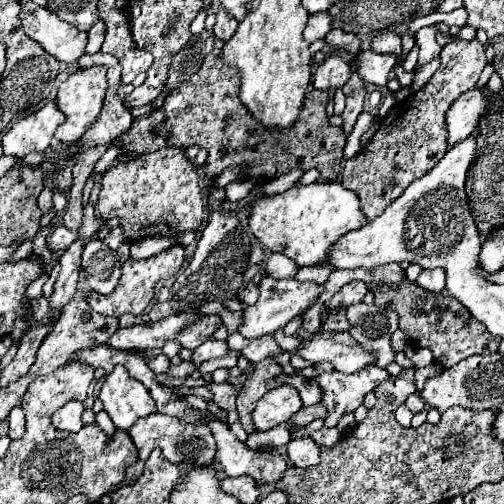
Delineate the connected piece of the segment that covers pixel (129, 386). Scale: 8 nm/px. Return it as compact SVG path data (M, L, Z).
M117 366L107 376L99 398L117 430L129 430L137 418L155 412L155 402L147 388L131 378L123 366Z

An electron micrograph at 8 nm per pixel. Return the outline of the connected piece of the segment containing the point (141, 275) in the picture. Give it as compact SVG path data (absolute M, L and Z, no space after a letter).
M175 244L175 246L171 246L171 248L167 248L167 250L159 252L159 254L155 254L155 256L151 256L151 258L145 258L145 260L127 260L127 262L123 264L123 268L121 268L121 280L119 280L117 288L115 288L109 296L101 296L101 294L97 294L97 292L91 292L91 294L87 296L89 306L91 306L95 312L103 314L103 316L115 316L115 318L119 318L119 316L123 316L123 314L139 316L139 314L147 308L147 304L151 302L153 292L155 292L155 286L157 286L163 278L169 278L169 276L173 276L175 272L181 270L181 266L185 264L185 258L187 258L185 254L187 254L185 246Z

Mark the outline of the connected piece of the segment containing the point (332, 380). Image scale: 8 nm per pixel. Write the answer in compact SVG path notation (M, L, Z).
M315 364L317 384L323 390L323 404L329 410L329 416L325 420L327 426L335 426L337 420L345 412L353 412L365 398L365 394L373 392L375 386L383 380L389 380L391 374L375 364L369 364L363 372L355 374L343 374L331 368L331 364Z

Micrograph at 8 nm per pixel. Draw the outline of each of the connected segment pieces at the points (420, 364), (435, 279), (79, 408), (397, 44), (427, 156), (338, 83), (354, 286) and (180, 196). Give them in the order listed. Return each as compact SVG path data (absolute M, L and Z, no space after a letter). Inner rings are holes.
M411 348L411 350L405 350L405 352L411 358L415 370L425 368L425 366L429 366L433 362L433 354L427 348Z
M443 268L423 270L415 282L429 292L441 292L445 288L445 270Z
M67 402L65 406L61 406L55 414L53 414L53 426L57 430L65 430L65 432L79 432L83 428L81 424L81 414L83 414L83 404L81 402Z
M393 32L379 34L371 42L371 50L379 52L379 54L393 54L393 56L399 56L399 60L401 60L401 54L403 54L403 50L401 50L401 36L397 36Z
M451 40L441 50L441 66L429 82L415 94L397 102L389 114L379 122L371 142L349 158L343 166L343 186L357 192L361 210L369 220L375 220L405 188L429 172L447 152L447 126L445 114L453 100L463 92L475 88L483 68L487 66L485 46L473 40Z
M329 54L317 66L317 72L313 76L313 86L319 90L341 88L349 76L351 76L351 66L339 54Z
M353 280L353 282L349 282L347 286L343 286L329 302L327 302L327 306L351 306L351 304L359 304L361 300L363 300L363 296L367 294L367 284L365 282L357 282L357 280Z
M161 148L109 168L101 176L97 212L101 218L119 216L129 242L155 234L177 236L185 230L197 230L203 222L203 206L197 168L181 148Z

